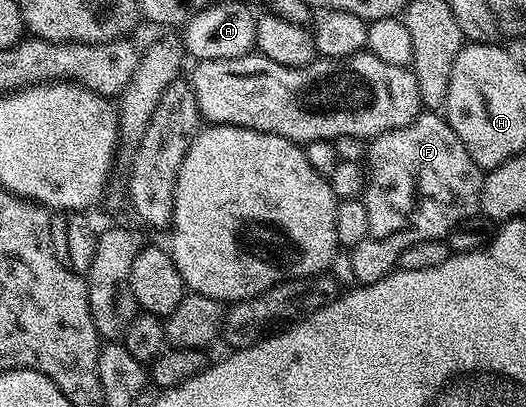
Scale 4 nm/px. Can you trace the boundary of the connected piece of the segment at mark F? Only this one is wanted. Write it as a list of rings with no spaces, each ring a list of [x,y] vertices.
[[[422,112],[404,128],[379,134],[368,146],[368,173],[364,201],[368,208],[368,232],[364,240],[352,248],[352,272],[355,283],[365,284],[380,280],[391,273],[400,260],[400,252],[420,240],[446,238],[456,224],[475,217],[480,210],[480,188],[483,171],[468,156],[468,148],[460,144],[460,136],[452,132],[445,117],[438,112]]]

